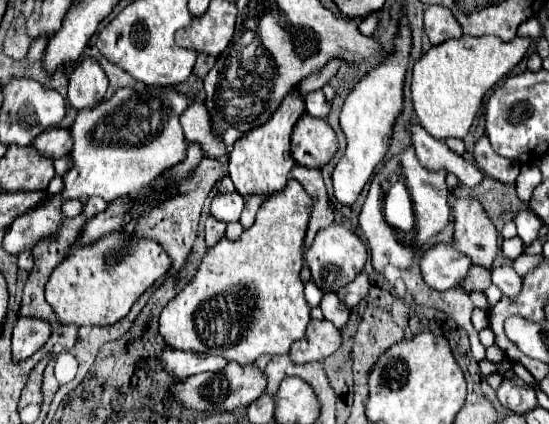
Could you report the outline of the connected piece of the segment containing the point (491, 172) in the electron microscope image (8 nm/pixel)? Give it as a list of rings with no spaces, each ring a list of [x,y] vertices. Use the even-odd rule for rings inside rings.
[[[486,134],[480,136],[476,146],[474,146],[474,162],[486,176],[490,176],[498,182],[504,182],[504,184],[516,182],[516,178],[520,174],[520,164],[514,160],[506,160],[502,156],[498,156],[492,150],[492,144],[490,144]]]

